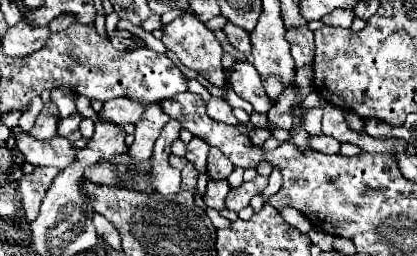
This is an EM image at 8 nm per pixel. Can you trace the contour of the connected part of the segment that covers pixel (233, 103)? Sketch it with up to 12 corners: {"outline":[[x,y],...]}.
{"outline":[[225,88],[231,107],[253,111],[251,104],[240,98],[231,88]]}

